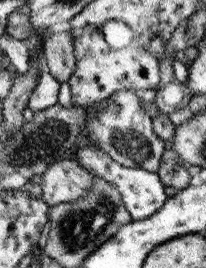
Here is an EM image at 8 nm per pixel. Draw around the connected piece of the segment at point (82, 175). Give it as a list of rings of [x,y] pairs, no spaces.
[[[59,160],[42,174],[42,199],[49,205],[81,200],[92,187],[92,174],[77,160]]]

